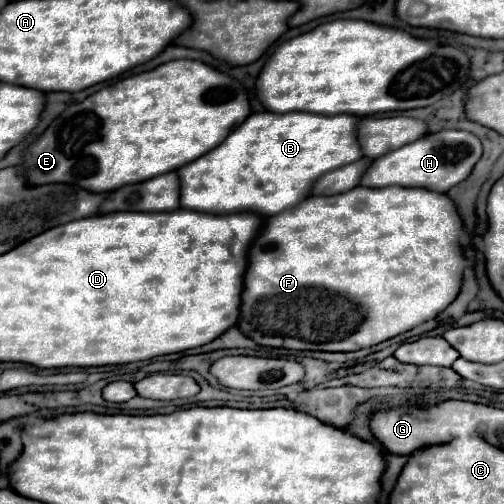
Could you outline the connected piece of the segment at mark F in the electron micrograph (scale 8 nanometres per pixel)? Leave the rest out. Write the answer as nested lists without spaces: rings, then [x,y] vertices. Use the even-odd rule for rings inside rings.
[[[352,188],[342,194],[334,196],[310,196],[290,208],[288,212],[280,212],[276,216],[266,218],[264,228],[260,230],[256,242],[252,244],[248,270],[244,276],[244,292],[242,292],[242,312],[238,320],[238,328],[256,340],[260,346],[270,348],[290,348],[290,350],[330,350],[330,352],[354,352],[362,348],[370,348],[380,344],[388,338],[394,338],[402,332],[416,328],[422,322],[436,318],[444,312],[460,294],[464,282],[464,268],[466,268],[466,254],[464,246],[460,244],[464,224],[456,204],[442,192],[432,192],[426,188]]]

